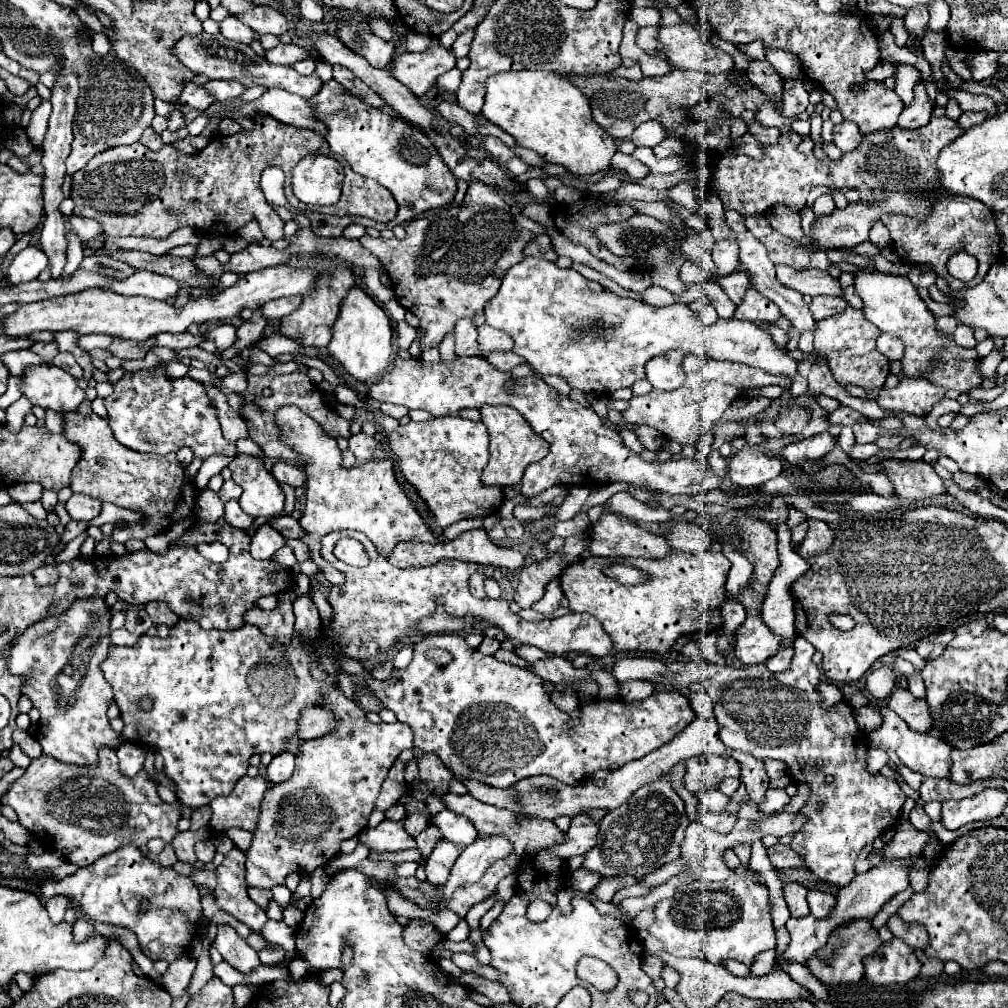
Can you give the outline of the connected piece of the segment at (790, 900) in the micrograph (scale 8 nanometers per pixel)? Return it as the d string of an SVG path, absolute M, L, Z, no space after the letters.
M796 882L784 884L784 900L786 900L786 904L788 904L788 908L790 908L794 918L810 914L810 908L808 908L808 902L806 902L806 894L808 894L808 890L804 890L804 886L800 886Z

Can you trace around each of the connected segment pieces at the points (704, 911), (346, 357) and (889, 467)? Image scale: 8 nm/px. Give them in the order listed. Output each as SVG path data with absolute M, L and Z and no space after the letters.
M730 876L724 882L692 882L678 886L672 898L656 904L656 922L648 930L664 942L666 952L672 956L706 958L712 964L734 958L752 966L760 952L776 946L768 888L744 876Z
M354 286L342 302L338 320L332 326L332 340L328 344L330 356L334 356L350 376L356 380L370 380L392 362L392 328L386 312L360 288Z
M884 460L880 464L884 466L884 474L892 480L896 496L904 500L918 502L924 498L948 494L942 478L934 472L932 464L924 460Z

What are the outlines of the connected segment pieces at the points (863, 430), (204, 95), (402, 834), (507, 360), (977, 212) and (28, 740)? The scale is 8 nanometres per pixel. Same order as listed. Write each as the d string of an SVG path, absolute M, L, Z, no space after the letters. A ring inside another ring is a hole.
M870 422L864 424L854 424L854 436L856 436L856 444L866 444L866 442L874 442L880 434L884 434L882 428L876 428Z
M190 82L190 84L184 88L184 92L182 92L182 96L180 96L180 102L182 102L182 104L188 104L190 108L196 108L196 110L200 110L200 112L206 112L206 110L216 102L216 98L214 98L202 84Z
M384 820L380 822L376 828L366 828L360 832L360 842L368 844L370 850L374 852L396 852L396 850L414 850L416 840L404 830L402 822L392 822L392 820Z
M492 352L490 354L490 362L492 366L496 366L498 370L512 370L514 366L518 366L525 362L520 356L516 356L514 352Z
M936 198L936 206L932 206L932 214L924 218L924 222L916 222L916 218L908 218L906 214L884 214L884 226L888 228L894 252L910 264L930 264L934 272L948 280L952 290L962 290L964 286L980 284L980 278L988 272L988 266L1000 258L1000 236L994 224L994 212L988 210L982 202L974 198ZM964 246L968 254L978 260L978 274L970 282L956 282L948 270L946 262L952 254L956 254Z
M20 728L14 730L14 744L18 744L18 746L22 748L22 752L28 754L30 758L42 756L42 748L40 748L40 744L36 742L36 738L32 738L28 732L24 732L24 730L20 730Z

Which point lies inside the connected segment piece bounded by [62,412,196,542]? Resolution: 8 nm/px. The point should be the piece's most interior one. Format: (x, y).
(154, 485)

